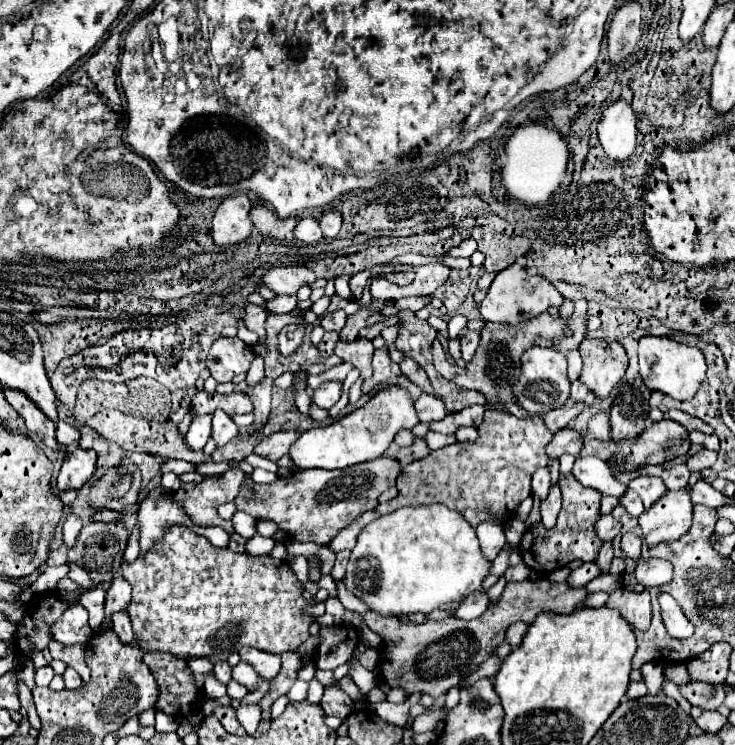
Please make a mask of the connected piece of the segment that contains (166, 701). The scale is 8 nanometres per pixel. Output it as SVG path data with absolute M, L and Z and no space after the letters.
M144 653L144 663L150 667L158 685L154 709L176 717L190 715L196 709L202 691L196 687L188 661L170 653Z

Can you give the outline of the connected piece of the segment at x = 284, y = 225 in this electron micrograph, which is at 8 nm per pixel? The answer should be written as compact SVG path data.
M254 205L250 209L250 219L262 237L270 237L270 239L278 239L278 241L282 241L298 223L298 217L282 219L264 205Z

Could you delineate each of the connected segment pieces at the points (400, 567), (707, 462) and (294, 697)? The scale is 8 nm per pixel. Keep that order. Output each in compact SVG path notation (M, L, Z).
M446 505L402 507L366 525L352 549L344 583L356 597L380 615L408 615L416 611L430 613L434 609L458 607L470 593L484 591L482 583L490 575L490 565L492 563L482 557L474 527L460 513L448 509Z
M708 449L696 453L694 457L690 457L686 461L686 465L690 467L690 471L702 471L706 467L712 467L714 463L716 463L716 451L708 451Z
M296 681L294 685L292 685L292 689L288 691L288 699L290 701L304 701L306 699L306 693L308 693L308 683L304 683L304 681Z

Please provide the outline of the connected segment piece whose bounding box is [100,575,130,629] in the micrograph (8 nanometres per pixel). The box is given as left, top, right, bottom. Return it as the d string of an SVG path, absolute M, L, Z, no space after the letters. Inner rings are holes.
M118 575L112 579L112 583L106 589L106 619L102 623L100 629L110 629L110 613L120 611L120 609L128 609L130 603L130 583Z

